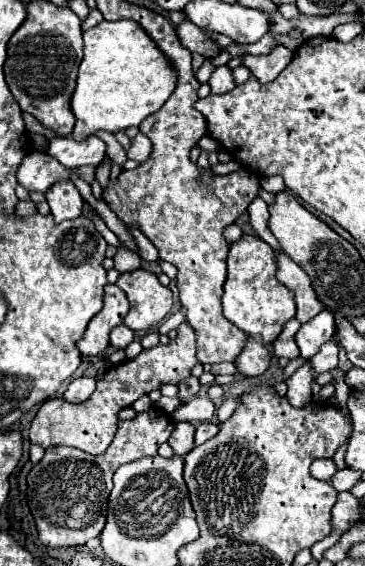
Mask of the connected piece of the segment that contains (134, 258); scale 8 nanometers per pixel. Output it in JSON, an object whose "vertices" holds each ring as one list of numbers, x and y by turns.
{"vertices":[[121,244,117,248,117,254,113,256,113,262,115,262,115,270,117,272,131,272,135,268,141,266,141,258,137,252,129,250,125,244]]}

